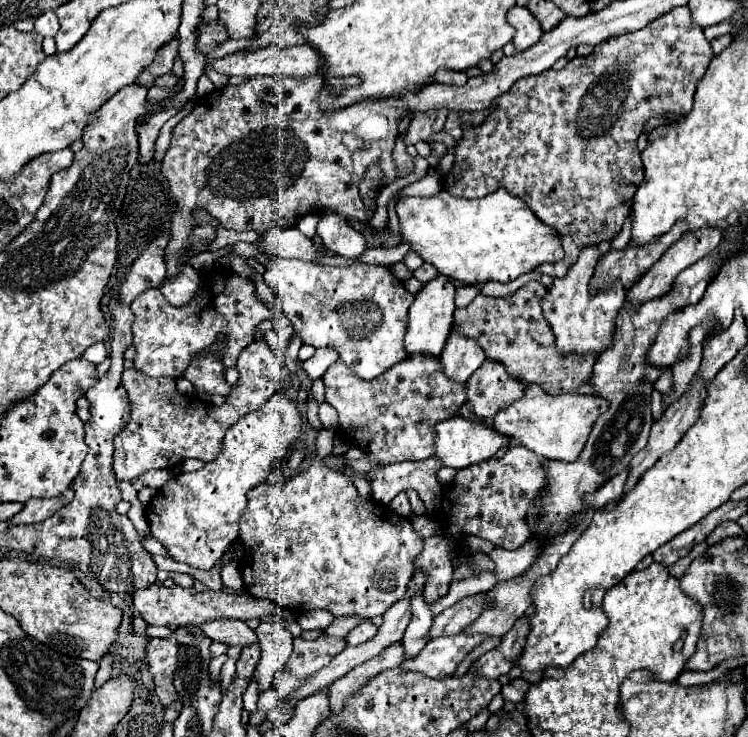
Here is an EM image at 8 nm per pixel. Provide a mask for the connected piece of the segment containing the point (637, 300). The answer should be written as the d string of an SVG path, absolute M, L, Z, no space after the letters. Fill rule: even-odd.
M701 228L699 234L689 234L689 236L683 234L683 238L679 242L675 242L663 254L663 258L657 264L653 264L653 268L649 268L649 272L645 276L641 276L641 280L633 288L627 290L627 302L633 304L633 308L637 308L637 306L641 306L641 304L645 304L649 300L655 300L655 298L665 296L673 288L673 282L675 282L677 274L681 270L685 270L687 266L695 264L697 260L701 260L703 256L707 256L719 242L721 242L721 232L719 230L713 230L713 228Z

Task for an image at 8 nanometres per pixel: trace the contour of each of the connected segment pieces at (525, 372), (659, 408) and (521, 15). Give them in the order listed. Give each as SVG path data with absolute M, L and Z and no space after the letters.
M529 282L515 294L505 298L491 298L479 294L469 306L455 310L453 330L475 340L483 348L485 356L489 360L501 362L513 378L521 380L523 384L535 382L545 392L557 396L573 392L577 386L585 384L591 376L595 358L585 356L585 360L579 360L559 356L555 348L555 336L541 310L545 294L547 288L541 282Z
M653 390L653 394L651 394L651 412L653 412L655 422L663 416L663 394L657 390Z
M513 6L509 8L507 12L507 22L515 28L515 36L513 36L513 44L517 48L517 52L533 46L541 34L543 34L543 28L541 24L527 12L527 8L523 6Z

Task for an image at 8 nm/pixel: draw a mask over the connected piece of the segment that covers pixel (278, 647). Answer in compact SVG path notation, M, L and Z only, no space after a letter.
M261 622L255 628L255 634L261 646L261 660L255 670L255 678L259 680L259 688L263 692L271 686L275 672L287 662L293 648L293 636L279 622Z

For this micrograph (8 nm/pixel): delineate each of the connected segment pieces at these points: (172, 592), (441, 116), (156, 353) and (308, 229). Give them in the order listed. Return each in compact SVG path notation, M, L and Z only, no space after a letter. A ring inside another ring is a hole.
M151 584L149 588L133 592L133 606L135 610L143 616L143 620L151 626L167 626L167 628L179 628L179 626L201 626L207 620L251 620L251 618L263 618L267 614L276 615L280 608L277 604L271 604L269 600L257 600L249 596L247 592L243 594L227 594L227 592L213 592L213 590L203 590L197 592L195 588L181 588L181 586L157 586Z
M437 110L437 112L429 112L429 114L421 114L421 116L413 116L413 122L409 124L407 132L403 134L403 142L409 144L417 144L417 142L427 142L433 134L443 130L445 118L447 118L449 110Z
M213 268L205 272L203 290L195 300L183 308L171 306L159 288L145 290L133 304L133 346L137 348L135 368L147 376L169 376L181 378L195 354L205 354L217 340L219 334L227 336L227 348L223 354L223 364L235 366L239 352L253 342L255 326L267 318L275 320L277 312L261 304L255 296L255 284L243 276L227 272L223 268ZM215 318L215 332L213 320Z
M303 216L299 222L297 222L297 228L301 232L305 232L307 238L313 238L315 236L315 228L317 228L317 222L319 222L319 216Z

